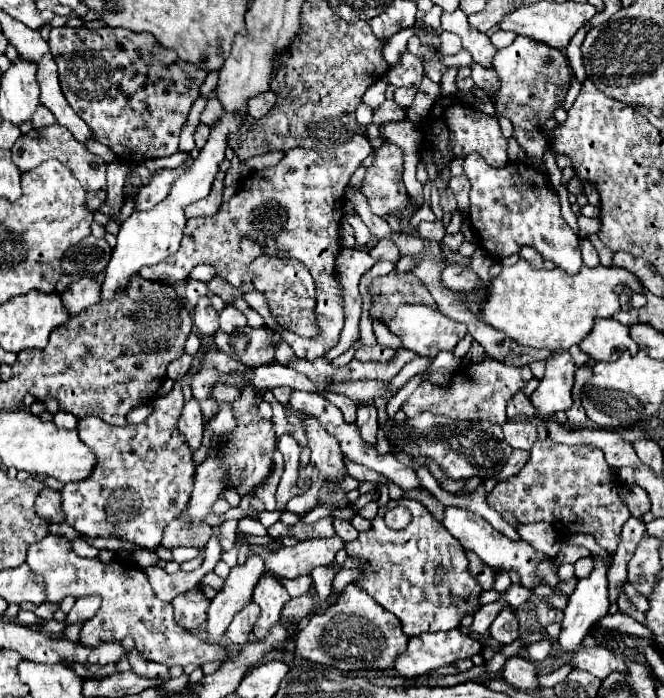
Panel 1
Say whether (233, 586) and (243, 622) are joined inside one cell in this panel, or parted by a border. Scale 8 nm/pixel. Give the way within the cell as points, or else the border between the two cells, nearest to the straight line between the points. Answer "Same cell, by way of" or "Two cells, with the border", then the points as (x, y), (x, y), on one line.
Two cells, with the border (224, 639), (234, 617), (239, 612), (242, 612), (246, 605), (252, 602)

